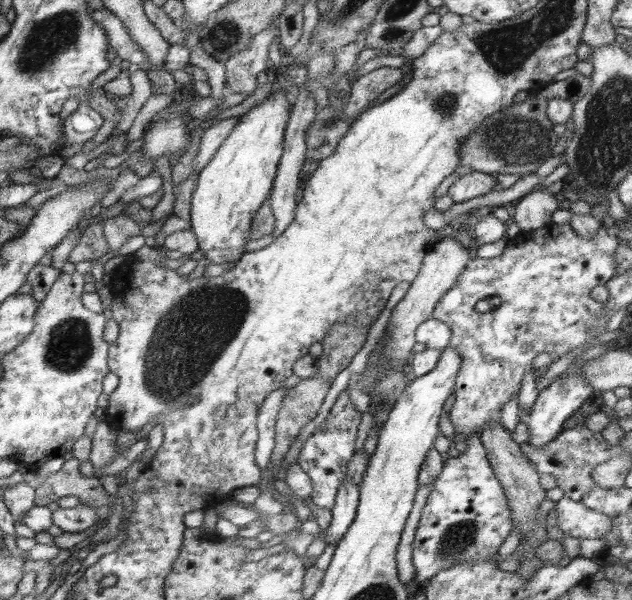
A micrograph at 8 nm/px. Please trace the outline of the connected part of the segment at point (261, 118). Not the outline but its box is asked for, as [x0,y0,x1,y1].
[190,90,290,264]

